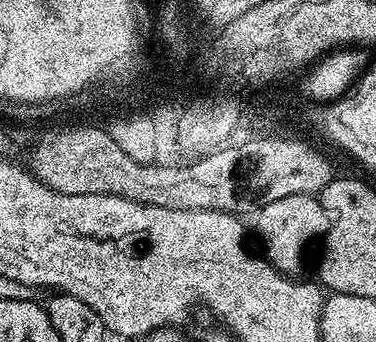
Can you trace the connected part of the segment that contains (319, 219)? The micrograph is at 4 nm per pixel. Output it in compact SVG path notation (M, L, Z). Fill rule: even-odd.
M287 194L285 198L275 198L266 204L260 205L257 212L257 236L261 239L260 251L264 259L275 271L281 272L290 278L300 277L300 272L305 268L305 259L313 248L313 243L318 243L329 231L331 217L325 211L320 199L316 195Z

